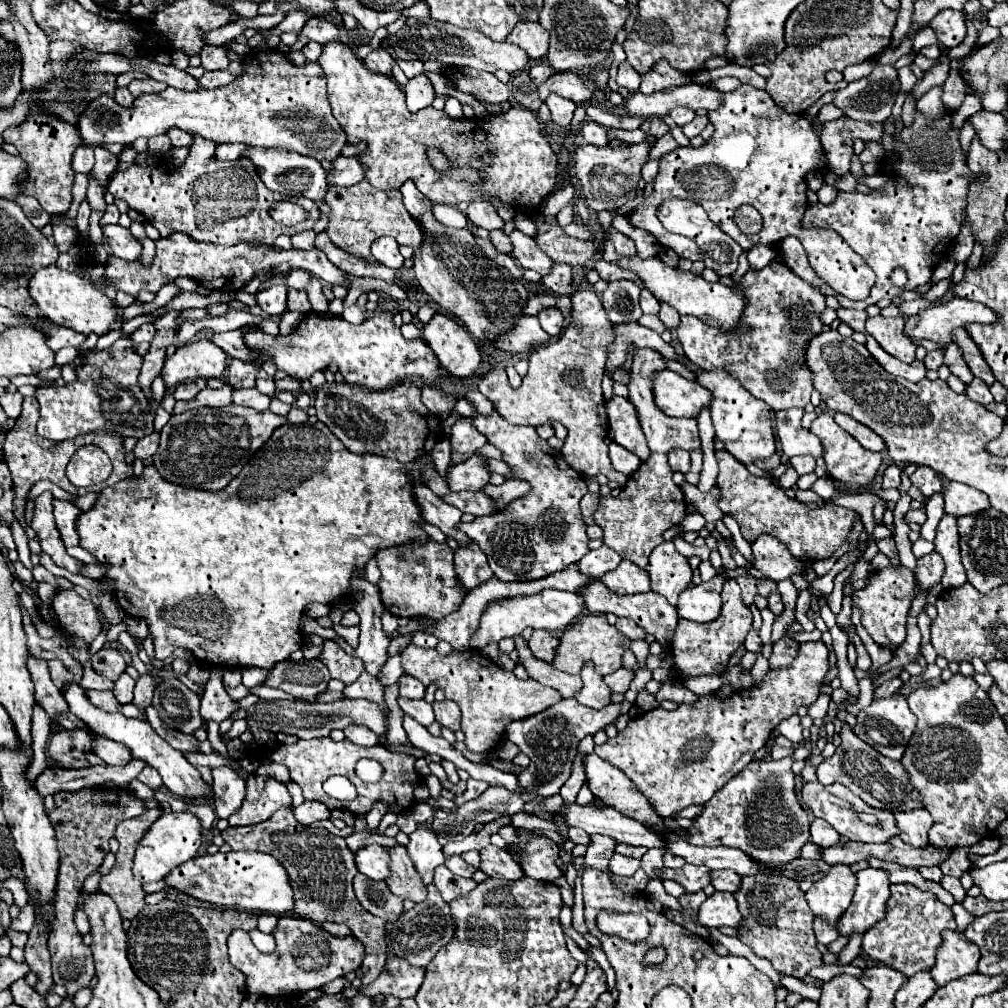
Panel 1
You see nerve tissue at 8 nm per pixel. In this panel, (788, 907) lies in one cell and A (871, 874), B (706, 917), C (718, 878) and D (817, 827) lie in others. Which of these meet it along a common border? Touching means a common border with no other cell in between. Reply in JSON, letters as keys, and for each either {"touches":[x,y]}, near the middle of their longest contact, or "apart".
{"A":"apart","B":{"touches":[738,910]},"C":{"touches":[740,886]},"D":"apart"}

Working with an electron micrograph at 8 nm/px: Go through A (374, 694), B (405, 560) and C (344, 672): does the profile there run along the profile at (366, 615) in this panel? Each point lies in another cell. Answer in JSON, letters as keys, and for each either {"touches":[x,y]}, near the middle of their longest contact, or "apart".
{"A":{"touches":[370,674]},"B":{"touches":[380,598]},"C":{"touches":[350,654]}}

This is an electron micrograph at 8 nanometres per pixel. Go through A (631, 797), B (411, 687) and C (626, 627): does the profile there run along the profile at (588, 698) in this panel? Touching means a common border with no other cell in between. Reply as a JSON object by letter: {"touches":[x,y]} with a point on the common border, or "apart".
{"A":"apart","B":"apart","C":"apart"}

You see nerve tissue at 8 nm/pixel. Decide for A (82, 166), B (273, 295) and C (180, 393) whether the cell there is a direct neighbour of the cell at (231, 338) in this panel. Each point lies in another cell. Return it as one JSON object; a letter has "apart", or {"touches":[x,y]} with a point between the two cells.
{"A":"apart","B":"apart","C":"apart"}

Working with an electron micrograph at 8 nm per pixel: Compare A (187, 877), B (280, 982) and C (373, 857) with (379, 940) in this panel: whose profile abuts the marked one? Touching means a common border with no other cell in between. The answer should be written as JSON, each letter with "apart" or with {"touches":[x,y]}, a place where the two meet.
{"A":{"touches":[281,865]},"B":{"touches":[364,947]},"C":{"touches":[355,863]}}

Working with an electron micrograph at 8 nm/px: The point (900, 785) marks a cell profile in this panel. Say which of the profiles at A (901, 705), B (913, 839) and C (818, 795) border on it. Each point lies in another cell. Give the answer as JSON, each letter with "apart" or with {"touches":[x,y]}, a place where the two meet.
{"A":{"touches":[873,747]},"B":{"touches":[908,810]},"C":{"touches":[855,795]}}

